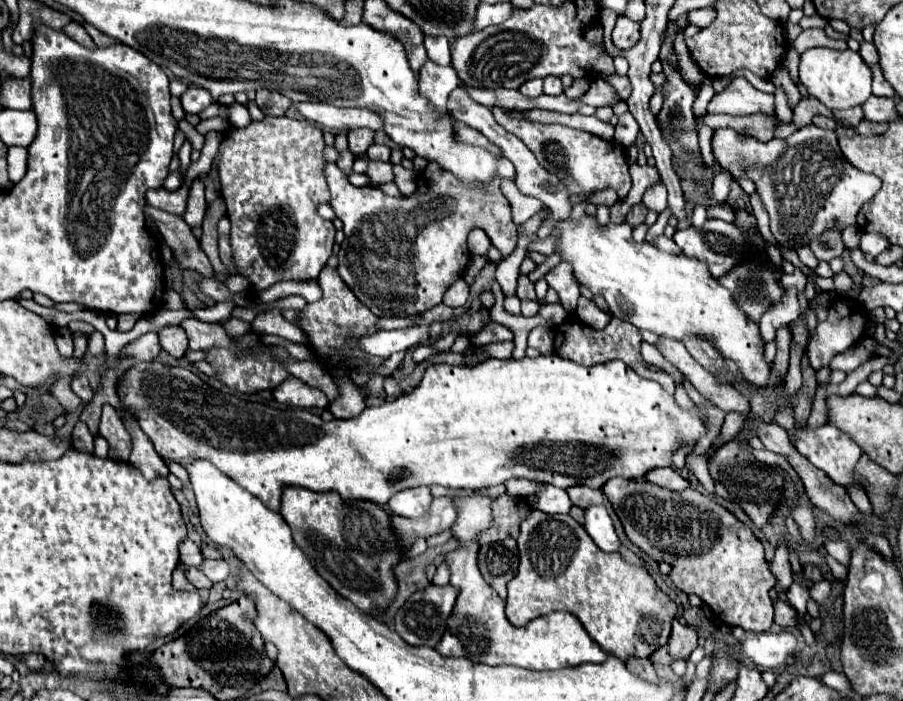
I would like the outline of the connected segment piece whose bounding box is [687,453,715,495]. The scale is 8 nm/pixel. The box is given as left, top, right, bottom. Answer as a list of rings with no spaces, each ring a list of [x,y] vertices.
[[[693,453],[693,457],[687,457],[687,465],[689,465],[689,469],[693,471],[693,475],[697,477],[697,481],[707,489],[707,493],[715,493],[715,489],[713,489],[713,479],[711,479],[711,475],[709,475],[709,471],[707,471],[707,461],[705,461],[707,457],[705,455],[695,455]]]

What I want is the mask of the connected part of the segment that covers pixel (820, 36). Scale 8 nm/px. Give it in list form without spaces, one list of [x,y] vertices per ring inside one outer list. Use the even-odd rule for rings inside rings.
[[[823,29],[804,30],[794,41],[790,43],[799,55],[807,49],[813,47],[829,47],[836,50],[845,50],[848,48],[846,40],[830,39]]]

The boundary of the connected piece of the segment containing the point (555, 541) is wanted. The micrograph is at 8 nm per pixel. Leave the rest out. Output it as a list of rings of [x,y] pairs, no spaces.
[[[533,509],[531,515],[521,523],[519,543],[519,571],[515,579],[509,581],[509,601],[505,615],[515,627],[527,625],[539,615],[551,611],[573,613],[585,627],[585,631],[599,643],[607,653],[613,653],[621,661],[629,657],[649,657],[655,649],[667,643],[671,635],[671,621],[675,619],[677,605],[669,595],[665,595],[655,579],[643,569],[629,565],[621,559],[619,553],[601,553],[601,549],[587,537],[583,525],[579,525],[571,515],[549,515],[539,509]]]

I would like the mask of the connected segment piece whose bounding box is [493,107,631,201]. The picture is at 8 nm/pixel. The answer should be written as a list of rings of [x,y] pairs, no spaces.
[[[501,107],[493,109],[493,115],[501,127],[505,127],[509,133],[519,137],[537,157],[539,165],[545,167],[549,173],[555,173],[559,181],[567,185],[567,191],[579,191],[579,193],[593,193],[603,189],[613,189],[623,201],[631,189],[631,177],[629,177],[629,165],[625,161],[623,145],[615,139],[607,141],[593,133],[571,129],[565,125],[543,125],[543,123],[531,123],[531,121],[517,121]]]

